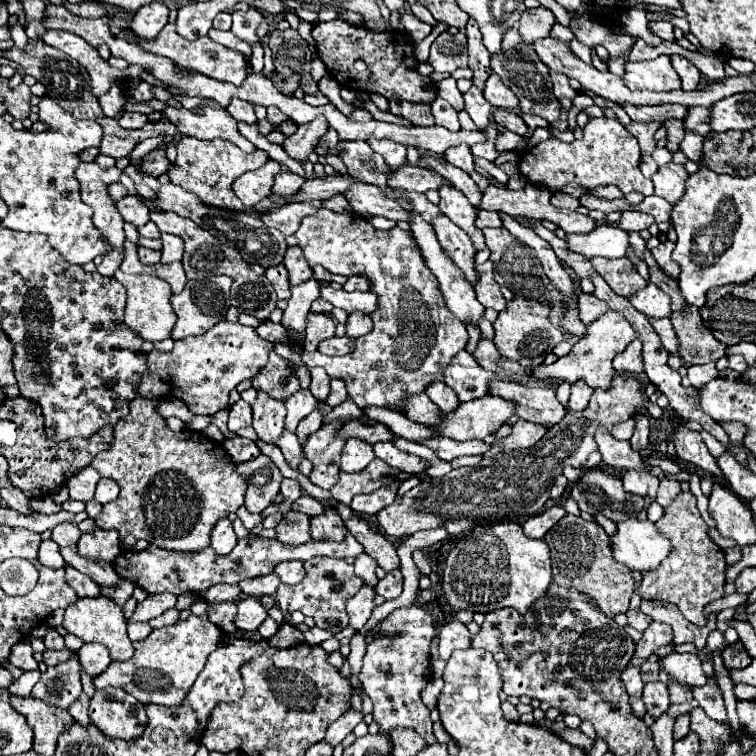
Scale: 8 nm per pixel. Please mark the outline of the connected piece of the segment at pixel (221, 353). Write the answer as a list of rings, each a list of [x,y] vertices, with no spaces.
[[[222,320],[202,336],[188,336],[180,342],[176,340],[174,350],[166,352],[166,358],[164,352],[152,350],[148,354],[148,370],[142,378],[138,394],[163,397],[170,394],[172,388],[174,392],[178,392],[172,396],[182,398],[188,404],[190,412],[216,414],[218,410],[228,408],[228,396],[242,380],[254,378],[264,368],[270,352],[272,344],[268,340],[262,340],[254,332],[254,328],[242,326],[240,322]]]

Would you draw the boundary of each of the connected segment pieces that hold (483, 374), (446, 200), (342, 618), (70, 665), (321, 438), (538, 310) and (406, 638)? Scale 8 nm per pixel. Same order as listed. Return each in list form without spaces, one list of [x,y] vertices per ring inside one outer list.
[[[460,350],[452,364],[448,366],[448,372],[444,372],[444,382],[450,386],[462,402],[482,398],[490,394],[490,382],[502,380],[496,372],[482,368],[476,364],[476,358],[468,354],[466,350]]]
[[[442,184],[438,194],[440,194],[440,204],[438,204],[440,212],[444,212],[444,216],[448,216],[454,224],[458,224],[470,236],[476,250],[484,250],[486,248],[484,234],[474,226],[476,208],[468,202],[468,198],[460,190],[452,188],[450,184]]]
[[[314,556],[308,562],[304,562],[306,568],[306,576],[300,584],[296,586],[286,586],[280,584],[274,598],[280,606],[282,612],[294,612],[300,610],[304,616],[312,616],[316,620],[318,628],[330,630],[330,632],[340,632],[348,626],[348,614],[346,614],[346,598],[354,596],[360,586],[364,584],[356,574],[354,574],[354,566],[348,564],[342,558],[328,558],[328,556]]]
[[[76,656],[42,672],[38,684],[32,690],[34,698],[44,700],[58,708],[68,708],[80,694],[82,694],[80,662]]]
[[[334,420],[330,424],[324,424],[318,432],[310,434],[304,444],[304,456],[314,464],[314,470],[310,474],[312,484],[330,490],[338,480],[338,464],[340,464],[340,452],[344,446],[344,438],[334,436],[334,432],[344,424],[344,420]]]
[[[514,298],[508,302],[506,310],[502,310],[498,314],[498,320],[494,322],[494,344],[498,348],[498,352],[508,358],[508,360],[516,360],[518,364],[522,364],[524,368],[530,366],[538,366],[544,362],[546,354],[558,344],[562,342],[562,334],[558,328],[554,328],[548,322],[548,314],[550,314],[550,306],[548,304],[540,304],[534,300],[526,300],[526,298]]]
[[[416,606],[398,608],[388,618],[378,622],[376,626],[384,636],[376,634],[374,640],[366,648],[364,666],[360,672],[360,682],[364,692],[370,696],[374,710],[374,722],[380,726],[378,734],[390,738],[392,730],[398,728],[412,728],[418,732],[428,744],[436,742],[432,734],[432,720],[430,710],[424,706],[420,692],[432,678],[432,664],[430,664],[430,642],[436,636],[434,620],[424,610]]]

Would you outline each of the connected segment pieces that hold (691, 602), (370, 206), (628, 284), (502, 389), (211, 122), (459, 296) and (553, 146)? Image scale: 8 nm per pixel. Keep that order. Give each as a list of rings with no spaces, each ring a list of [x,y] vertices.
[[[680,492],[680,496],[676,496],[676,500],[666,508],[664,516],[656,522],[656,528],[662,536],[672,540],[672,552],[668,554],[664,564],[660,564],[660,568],[642,576],[638,592],[642,600],[660,600],[666,604],[674,604],[686,620],[696,626],[704,626],[704,606],[724,596],[726,560],[724,552],[708,538],[708,526],[698,512],[694,494]]]
[[[356,184],[356,188],[348,188],[344,196],[350,200],[352,210],[358,214],[384,216],[394,222],[412,218],[412,212],[402,208],[402,204],[396,198],[386,196],[380,188],[372,184]]]
[[[596,256],[596,258],[592,258],[590,262],[592,262],[594,270],[610,284],[610,288],[612,288],[616,294],[624,296],[624,298],[628,298],[630,294],[642,290],[642,288],[648,284],[648,282],[638,274],[638,270],[636,270],[636,266],[632,264],[632,260],[626,258],[626,256],[624,256],[624,258],[618,258],[618,260],[608,260],[608,258]]]
[[[500,382],[492,384],[492,396],[516,402],[516,416],[546,428],[558,424],[566,416],[566,408],[556,400],[556,392],[552,388],[528,388],[516,382]]]
[[[206,98],[206,104],[202,104],[200,110],[202,112],[198,114],[194,110],[166,106],[164,114],[168,116],[168,120],[172,124],[176,124],[180,134],[188,134],[188,136],[194,136],[194,138],[200,138],[200,140],[224,138],[228,142],[238,144],[238,148],[242,148],[244,152],[252,152],[254,150],[254,144],[248,142],[238,132],[236,120],[232,120],[228,110],[222,108],[220,104],[216,104],[216,100]]]
[[[414,216],[414,218],[410,220],[410,228],[412,228],[412,236],[416,238],[416,242],[418,242],[420,250],[422,250],[422,256],[424,256],[428,268],[430,268],[430,270],[434,272],[434,276],[438,278],[438,284],[440,284],[440,290],[442,290],[442,294],[444,294],[444,300],[446,300],[448,310],[450,310],[456,318],[460,318],[464,324],[466,324],[466,322],[478,324],[480,318],[484,316],[484,306],[476,300],[474,288],[464,280],[464,276],[462,276],[462,272],[456,268],[456,264],[452,264],[452,260],[448,260],[448,256],[446,256],[444,250],[440,248],[440,242],[438,242],[438,238],[436,238],[436,234],[434,234],[434,228],[432,228],[426,220],[420,220],[420,216]]]
[[[606,116],[590,118],[584,126],[584,138],[564,144],[556,138],[550,138],[534,148],[530,148],[518,164],[519,172],[534,184],[548,182],[546,188],[560,192],[568,184],[578,184],[586,190],[616,184],[624,194],[640,192],[644,196],[654,194],[652,180],[644,178],[640,172],[640,146],[638,140],[618,122]]]

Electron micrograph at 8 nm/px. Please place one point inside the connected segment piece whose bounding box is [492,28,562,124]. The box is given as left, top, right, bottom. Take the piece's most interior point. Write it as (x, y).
(518, 66)

